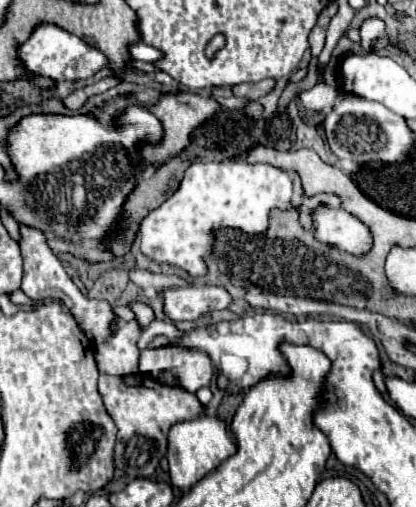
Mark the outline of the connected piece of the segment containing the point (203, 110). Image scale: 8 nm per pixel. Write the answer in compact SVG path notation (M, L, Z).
M176 92L176 94L162 94L160 102L156 106L150 108L150 112L162 122L164 126L164 142L160 142L160 146L142 146L142 156L146 160L146 164L158 162L166 156L176 156L184 146L188 146L190 142L190 134L196 130L196 126L200 126L204 120L212 118L214 112L218 110L218 102L198 96L198 94L190 94L190 92Z

